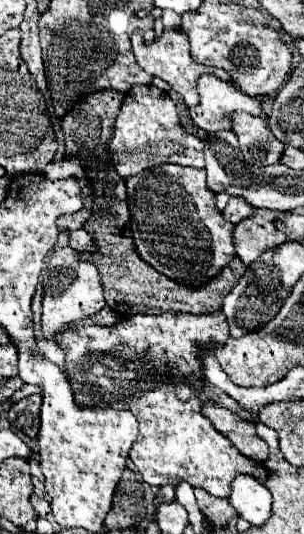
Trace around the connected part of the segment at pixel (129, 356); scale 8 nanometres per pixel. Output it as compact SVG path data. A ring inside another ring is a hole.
M219 310L217 314L191 316L191 314L141 314L139 320L121 320L113 326L77 326L75 330L63 330L55 336L57 346L65 352L65 370L67 380L71 384L73 396L81 406L87 408L123 408L131 410L139 422L139 436L131 446L129 458L133 460L137 472L147 484L153 486L177 486L179 482L189 482L193 488L203 488L211 496L227 498L231 492L231 482L239 474L253 476L257 482L265 482L269 470L243 454L223 436L213 424L201 414L201 382L205 380L205 372L201 366L201 352L205 346L215 348L223 346L229 340L229 326L225 322L225 314ZM175 372L179 372L193 394L187 402L177 398L177 380Z

